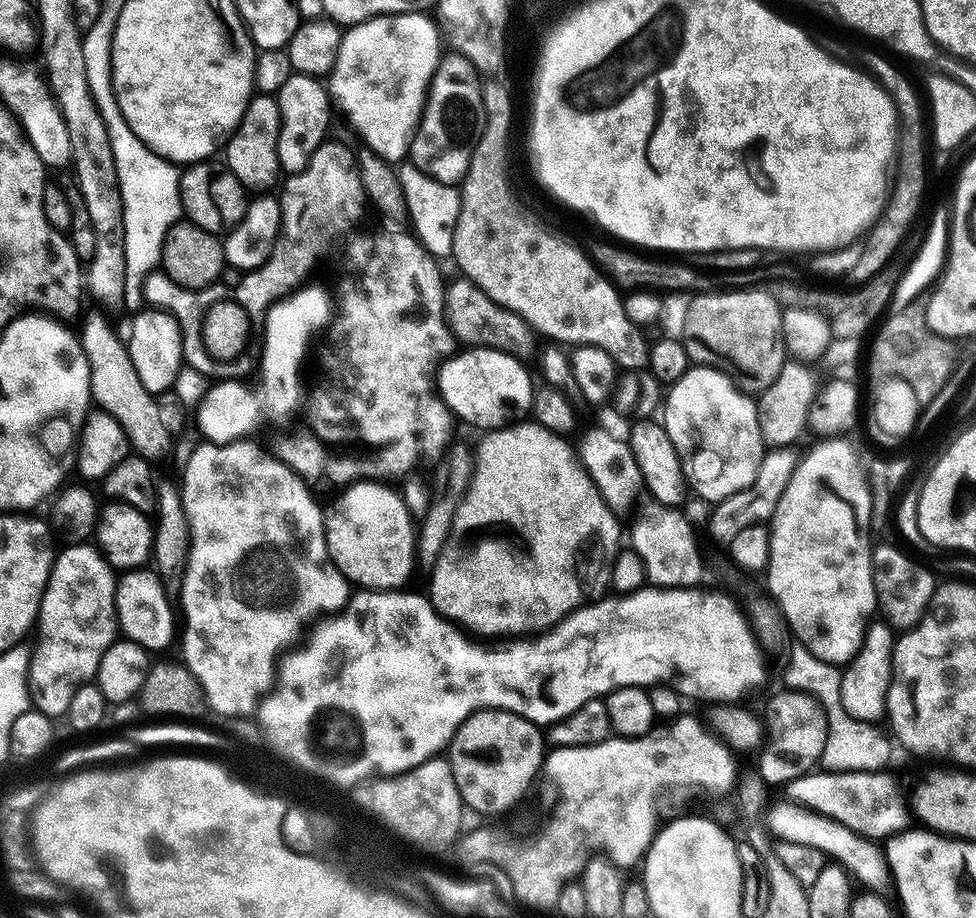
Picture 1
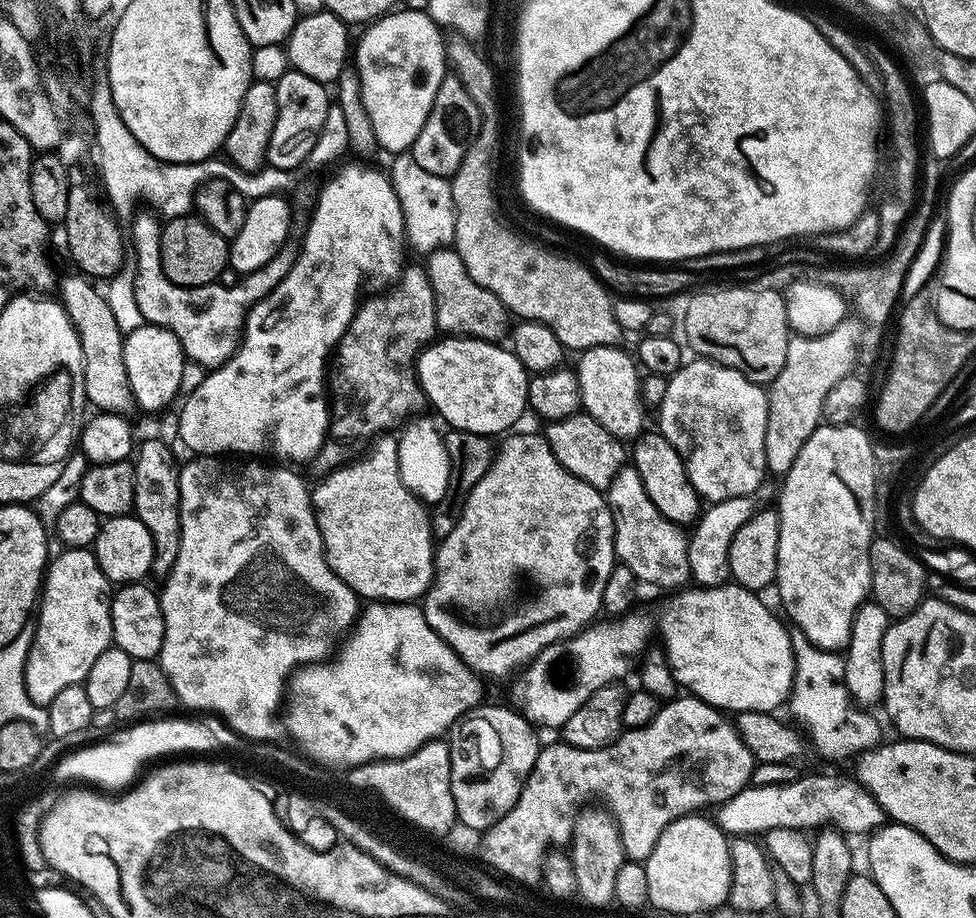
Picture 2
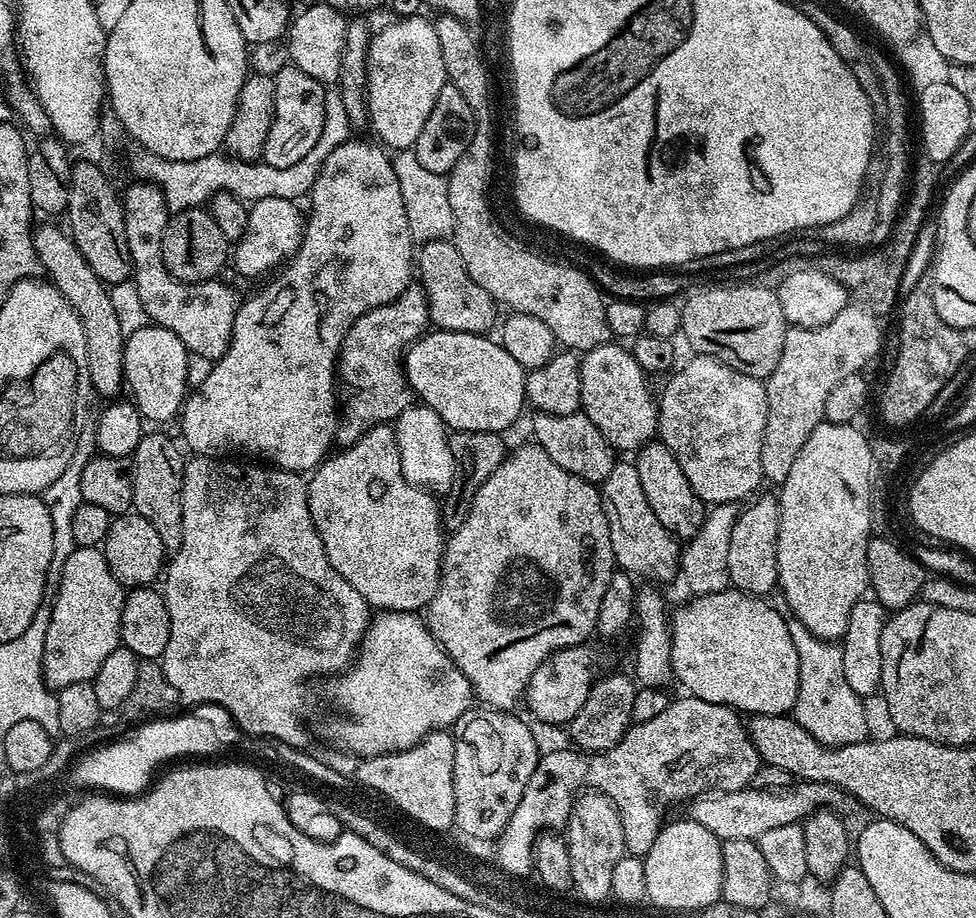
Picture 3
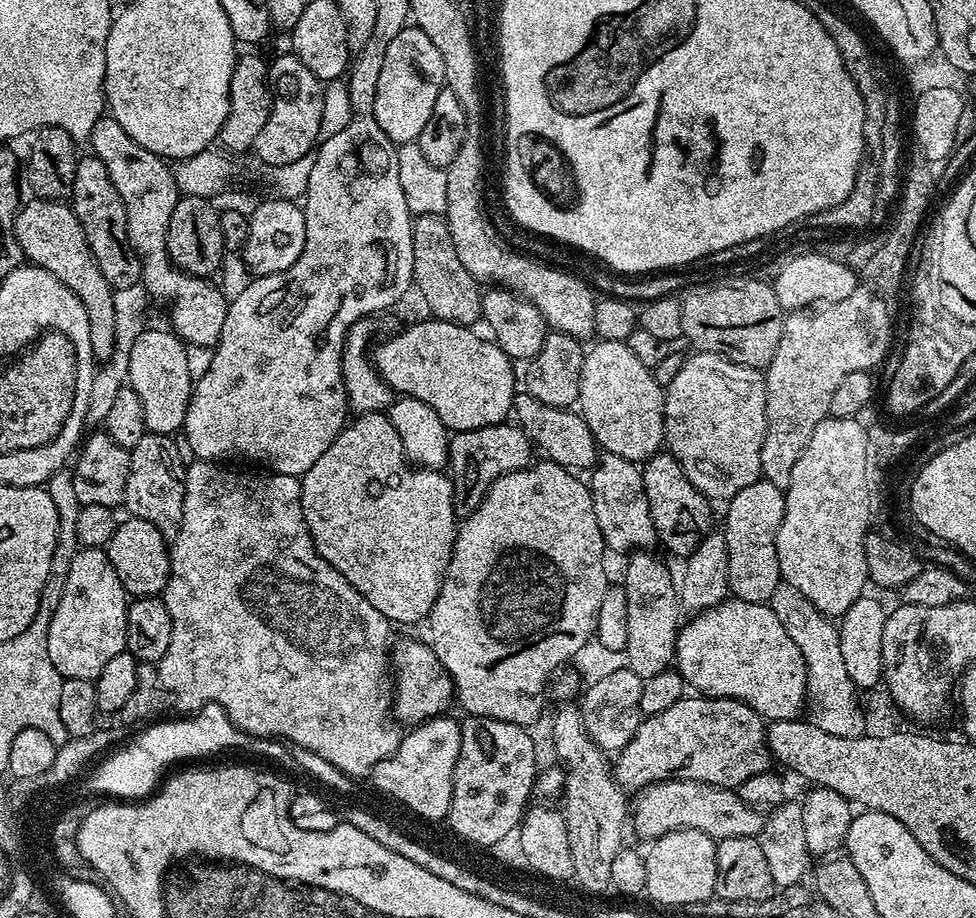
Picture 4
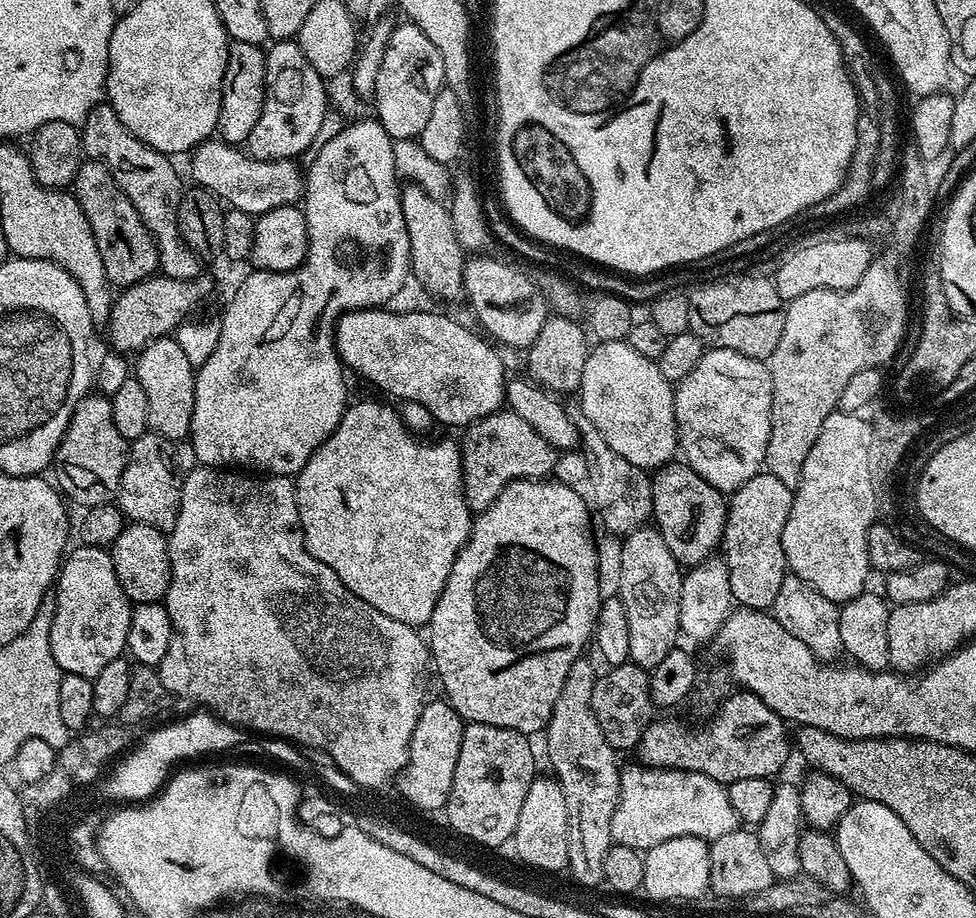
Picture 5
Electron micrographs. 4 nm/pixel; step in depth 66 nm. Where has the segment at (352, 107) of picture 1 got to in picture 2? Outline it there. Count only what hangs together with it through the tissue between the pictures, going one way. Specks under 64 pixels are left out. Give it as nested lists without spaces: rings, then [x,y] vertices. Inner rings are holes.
[[[393,10],[371,21],[361,31],[365,32],[360,41],[354,44],[354,65],[360,79],[362,104],[370,116],[379,147],[389,154],[409,151],[418,134],[422,134],[430,106],[434,106],[434,94],[438,94],[438,86],[442,86],[446,75],[446,39],[440,25],[432,21],[427,11],[403,11]]]

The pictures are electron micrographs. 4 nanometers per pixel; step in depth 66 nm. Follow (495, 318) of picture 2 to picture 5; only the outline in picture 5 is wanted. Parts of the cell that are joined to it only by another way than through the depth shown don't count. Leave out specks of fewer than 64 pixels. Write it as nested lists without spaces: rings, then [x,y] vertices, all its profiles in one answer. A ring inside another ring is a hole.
[[[409,183],[400,193],[402,216],[406,218],[406,234],[410,238],[410,269],[426,291],[440,300],[456,300],[465,295],[464,265],[466,253],[454,234],[454,222],[449,205],[443,199],[431,197],[426,190]]]

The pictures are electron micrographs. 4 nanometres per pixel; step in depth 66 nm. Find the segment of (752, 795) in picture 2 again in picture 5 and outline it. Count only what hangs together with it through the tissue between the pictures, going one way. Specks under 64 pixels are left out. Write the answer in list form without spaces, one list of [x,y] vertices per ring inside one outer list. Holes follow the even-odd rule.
[[[638,762],[626,764],[620,772],[619,801],[611,819],[611,836],[614,844],[624,845],[641,852],[648,851],[670,838],[698,837],[709,842],[733,833],[741,821],[732,808],[727,787],[710,776],[678,768],[654,768]]]

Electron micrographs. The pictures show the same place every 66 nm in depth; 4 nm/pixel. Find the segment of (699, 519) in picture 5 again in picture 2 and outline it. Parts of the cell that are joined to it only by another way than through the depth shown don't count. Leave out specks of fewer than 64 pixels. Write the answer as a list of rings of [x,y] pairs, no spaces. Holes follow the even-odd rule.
[[[645,430],[635,437],[633,448],[630,448],[630,464],[636,469],[638,478],[642,478],[642,486],[646,486],[646,494],[654,506],[670,522],[681,526],[695,525],[701,511],[702,498],[694,490],[688,480],[683,458],[670,446],[670,442],[656,430]]]

